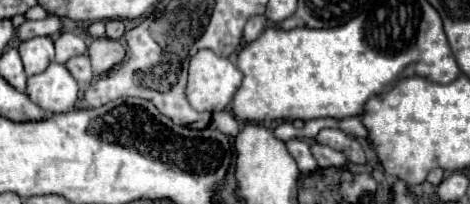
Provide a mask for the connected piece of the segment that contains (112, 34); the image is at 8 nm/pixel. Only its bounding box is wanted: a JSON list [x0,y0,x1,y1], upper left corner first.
[105,19,125,39]

